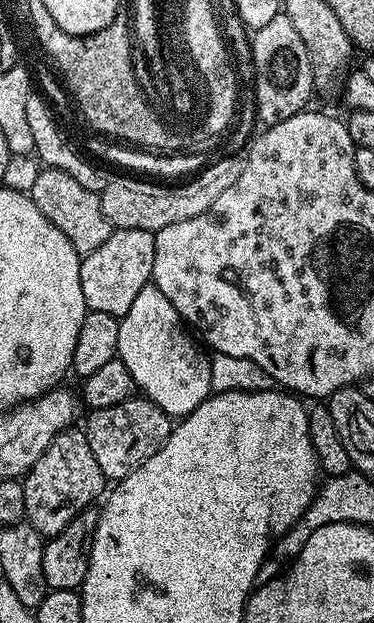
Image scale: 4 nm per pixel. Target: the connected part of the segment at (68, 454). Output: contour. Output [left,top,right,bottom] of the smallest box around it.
[22,428,106,536]

